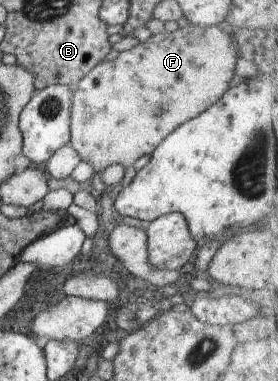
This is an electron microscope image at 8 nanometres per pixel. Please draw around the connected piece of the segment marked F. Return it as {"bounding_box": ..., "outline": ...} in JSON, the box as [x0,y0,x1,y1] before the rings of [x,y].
{"bounding_box":[69,24,245,173],"outline":[[[190,24],[172,32],[163,30],[144,42],[119,52],[112,60],[100,61],[76,85],[71,100],[69,145],[99,173],[110,164],[128,167],[144,154],[150,154],[158,143],[178,125],[193,119],[218,100],[234,75],[234,63],[245,50],[242,38],[232,38],[216,25],[194,27]]]}

